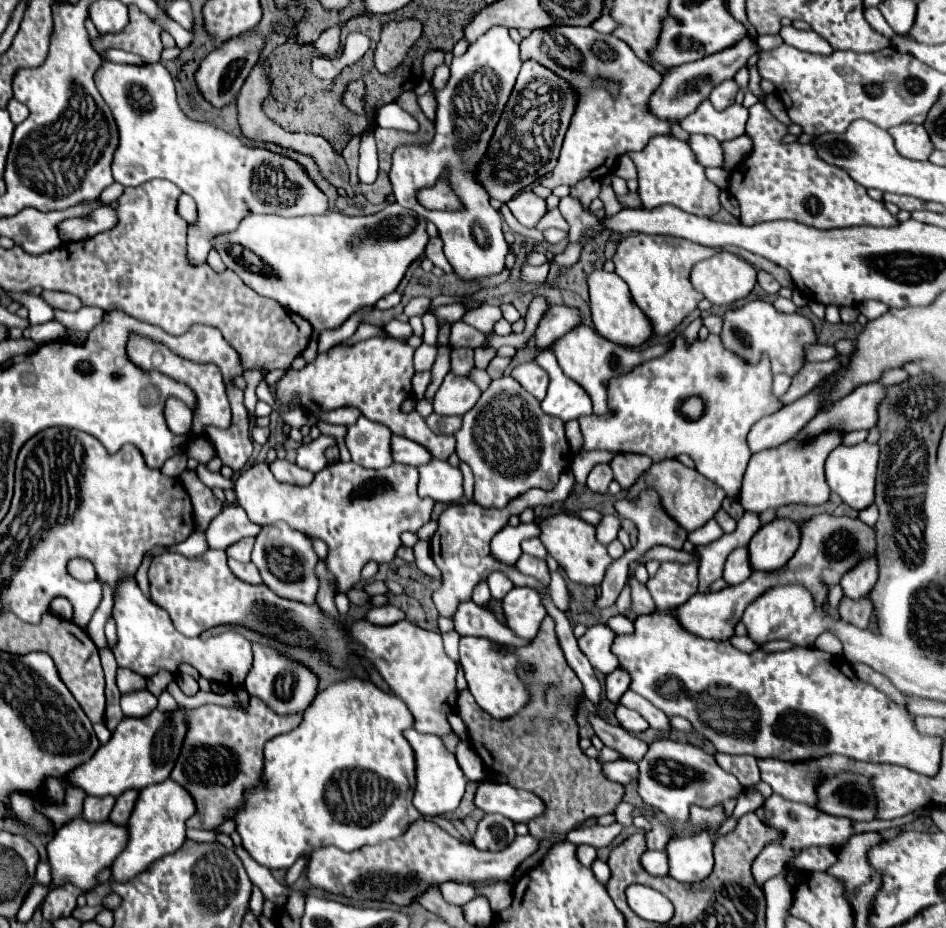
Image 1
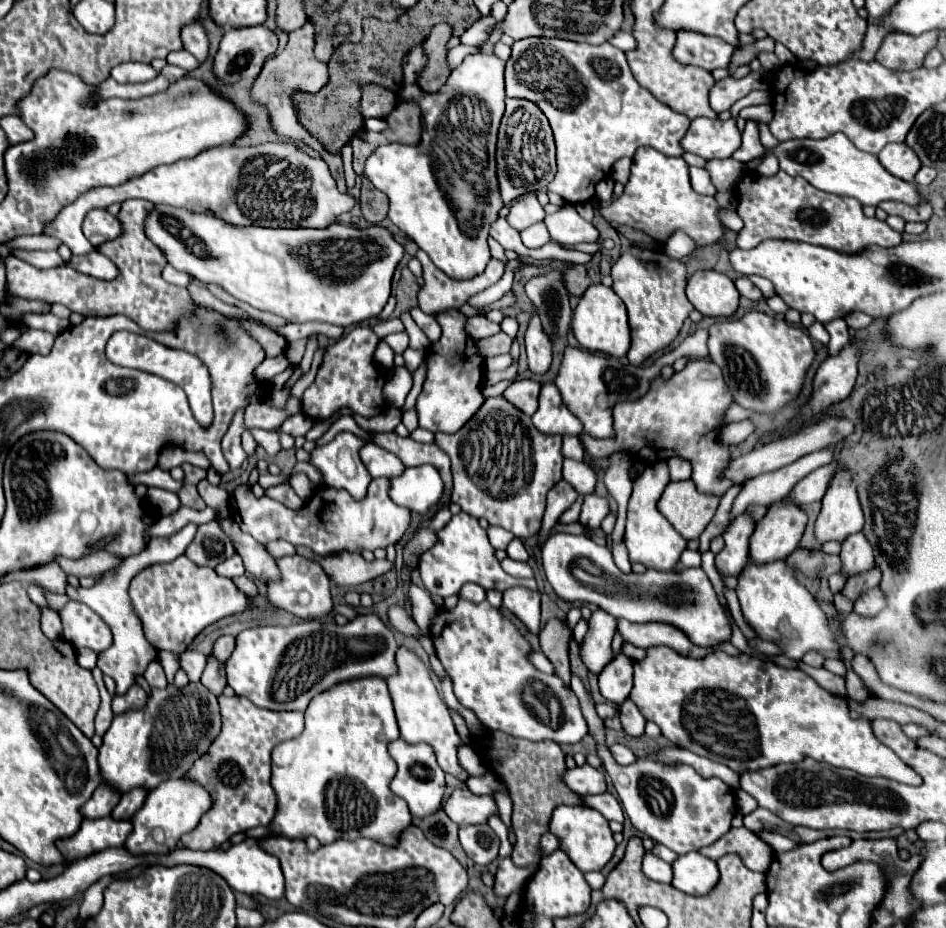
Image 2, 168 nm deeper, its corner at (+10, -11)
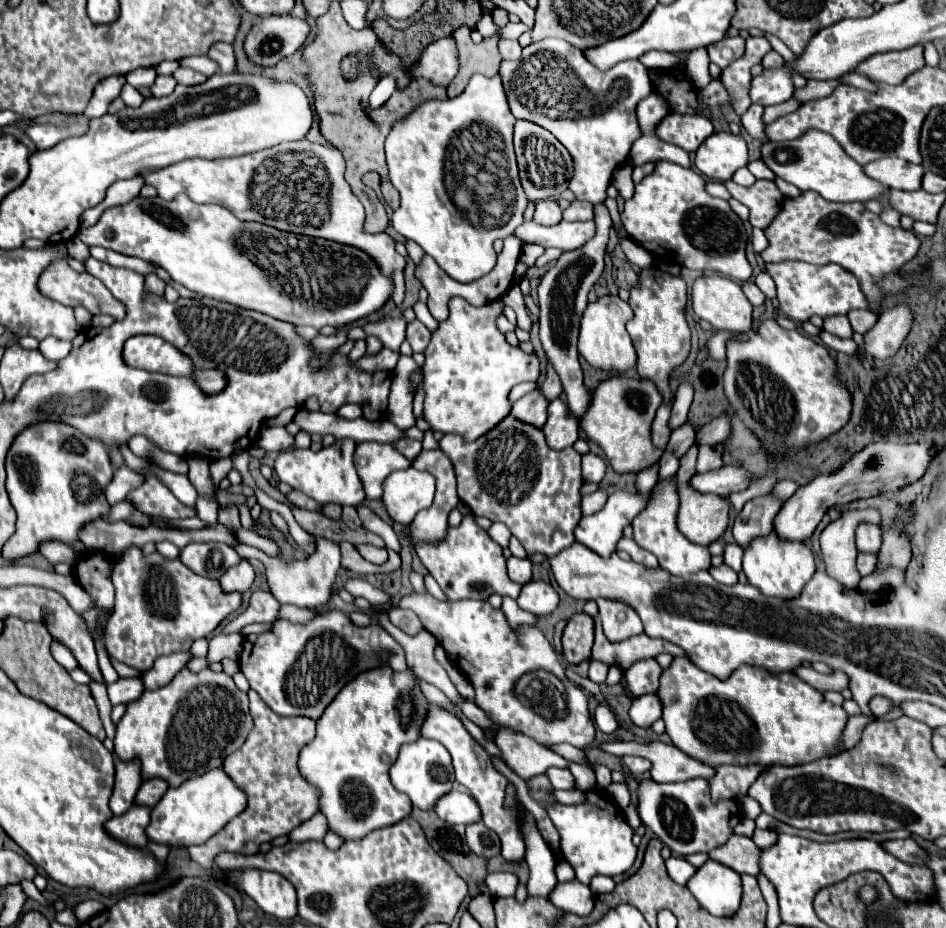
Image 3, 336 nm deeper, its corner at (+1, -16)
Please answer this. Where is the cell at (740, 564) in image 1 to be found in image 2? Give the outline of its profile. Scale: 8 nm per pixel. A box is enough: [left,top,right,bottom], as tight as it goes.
[715,515,755,577]

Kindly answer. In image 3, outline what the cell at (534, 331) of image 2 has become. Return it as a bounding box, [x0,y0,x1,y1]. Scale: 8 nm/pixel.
[540,364,562,402]

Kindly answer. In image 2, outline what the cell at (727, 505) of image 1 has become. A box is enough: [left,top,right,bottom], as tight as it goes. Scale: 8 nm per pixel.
[731,449,835,523]

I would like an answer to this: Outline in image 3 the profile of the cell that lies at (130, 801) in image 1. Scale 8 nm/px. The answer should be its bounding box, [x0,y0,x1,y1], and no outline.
[136,780,168,808]

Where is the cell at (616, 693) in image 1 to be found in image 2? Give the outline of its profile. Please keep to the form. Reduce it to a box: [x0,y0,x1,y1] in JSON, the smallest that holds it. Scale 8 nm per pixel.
[599,655,633,705]

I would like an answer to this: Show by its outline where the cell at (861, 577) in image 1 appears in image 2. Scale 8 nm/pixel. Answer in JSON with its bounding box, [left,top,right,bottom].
[841,533,875,579]

